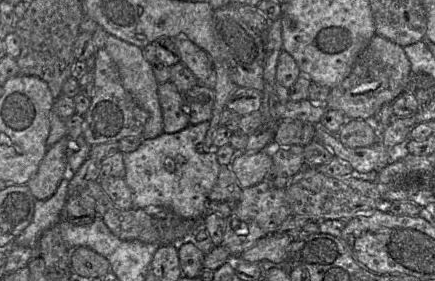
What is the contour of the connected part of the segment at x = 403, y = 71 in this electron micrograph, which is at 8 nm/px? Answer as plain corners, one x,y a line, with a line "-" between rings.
376,34
358,56
350,74
331,89
325,105
327,109
343,112
347,120
371,120
384,105
406,91
411,75
404,48

